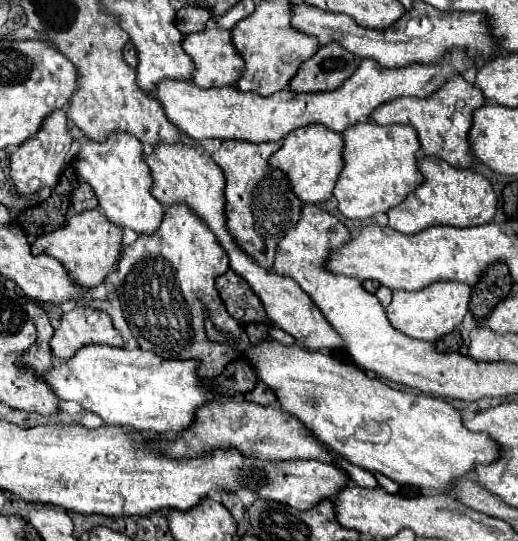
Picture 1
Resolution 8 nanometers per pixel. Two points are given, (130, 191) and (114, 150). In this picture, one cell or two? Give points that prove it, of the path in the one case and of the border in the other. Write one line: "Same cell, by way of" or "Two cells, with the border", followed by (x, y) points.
Same cell, by way of (127, 159)

